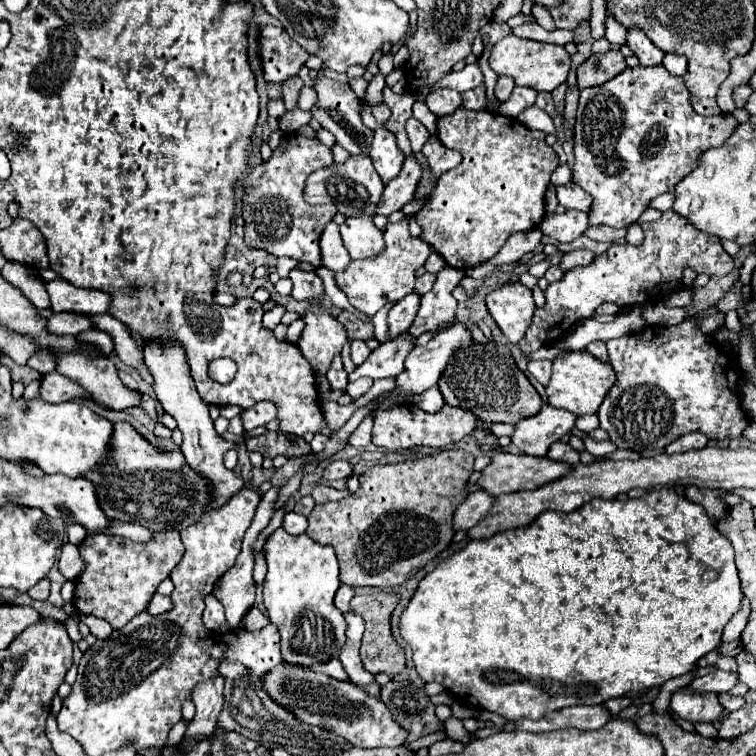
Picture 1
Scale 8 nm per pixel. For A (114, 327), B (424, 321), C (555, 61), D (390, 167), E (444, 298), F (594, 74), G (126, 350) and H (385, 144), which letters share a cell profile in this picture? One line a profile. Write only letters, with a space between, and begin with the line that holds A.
A G
B E
C
D H
F

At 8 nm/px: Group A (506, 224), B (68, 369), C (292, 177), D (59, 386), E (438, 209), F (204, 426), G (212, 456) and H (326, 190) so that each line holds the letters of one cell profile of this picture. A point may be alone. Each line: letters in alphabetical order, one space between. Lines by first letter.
A E
B
C
D
F G
H

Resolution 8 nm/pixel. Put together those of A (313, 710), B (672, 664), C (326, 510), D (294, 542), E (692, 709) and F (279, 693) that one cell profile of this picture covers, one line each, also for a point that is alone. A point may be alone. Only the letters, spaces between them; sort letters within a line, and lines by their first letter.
A F
B
C
D
E

